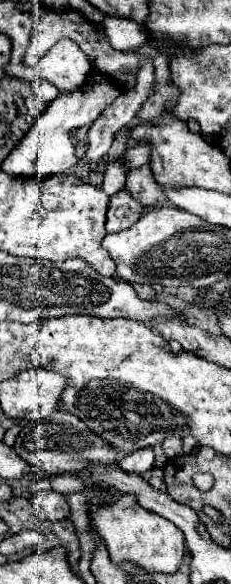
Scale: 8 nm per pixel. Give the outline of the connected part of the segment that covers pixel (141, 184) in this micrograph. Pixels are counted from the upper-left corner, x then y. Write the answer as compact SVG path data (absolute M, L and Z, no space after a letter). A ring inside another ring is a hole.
M149 163L135 167L127 175L125 189L131 191L131 195L141 201L145 207L153 207L159 201L167 201L161 191L157 191L157 181L153 179L153 171L149 171Z

